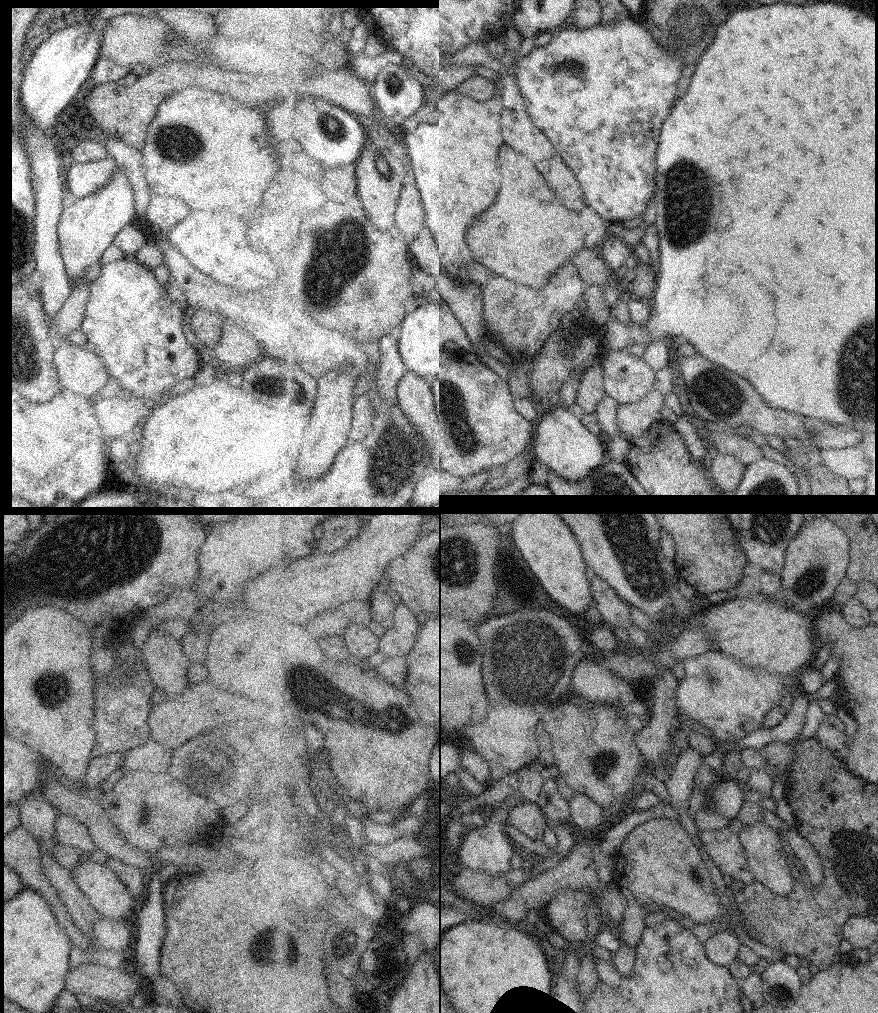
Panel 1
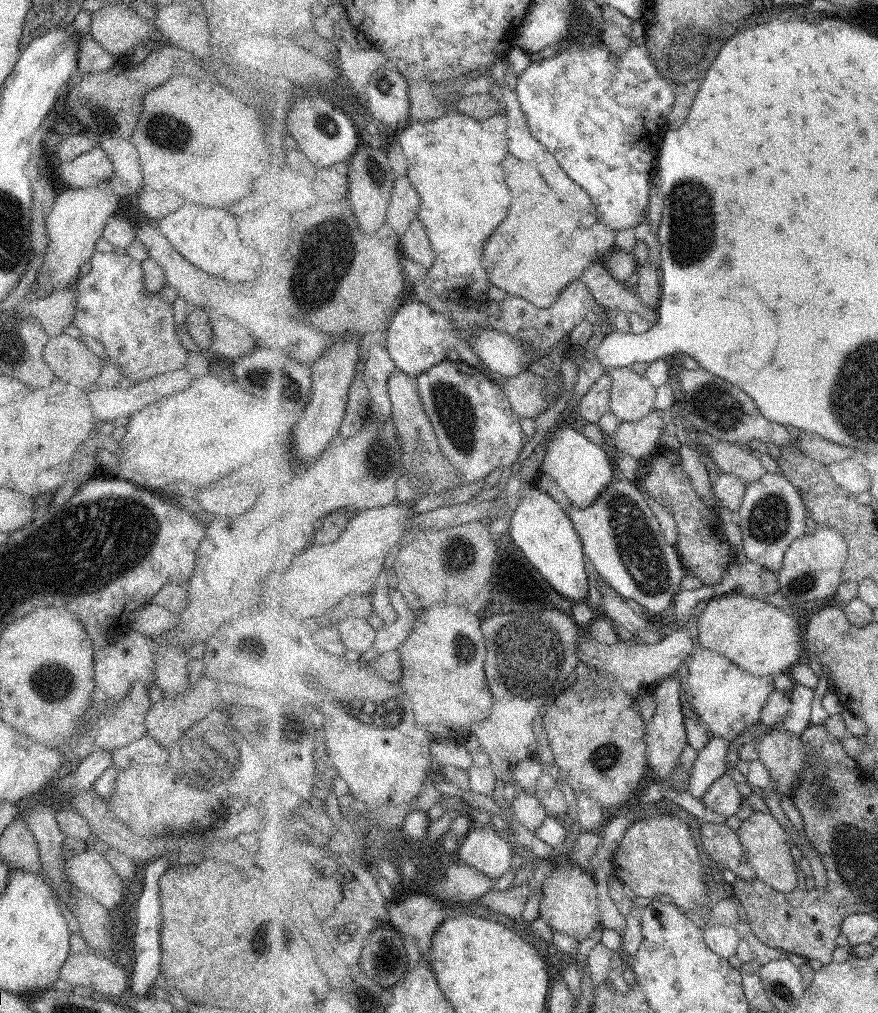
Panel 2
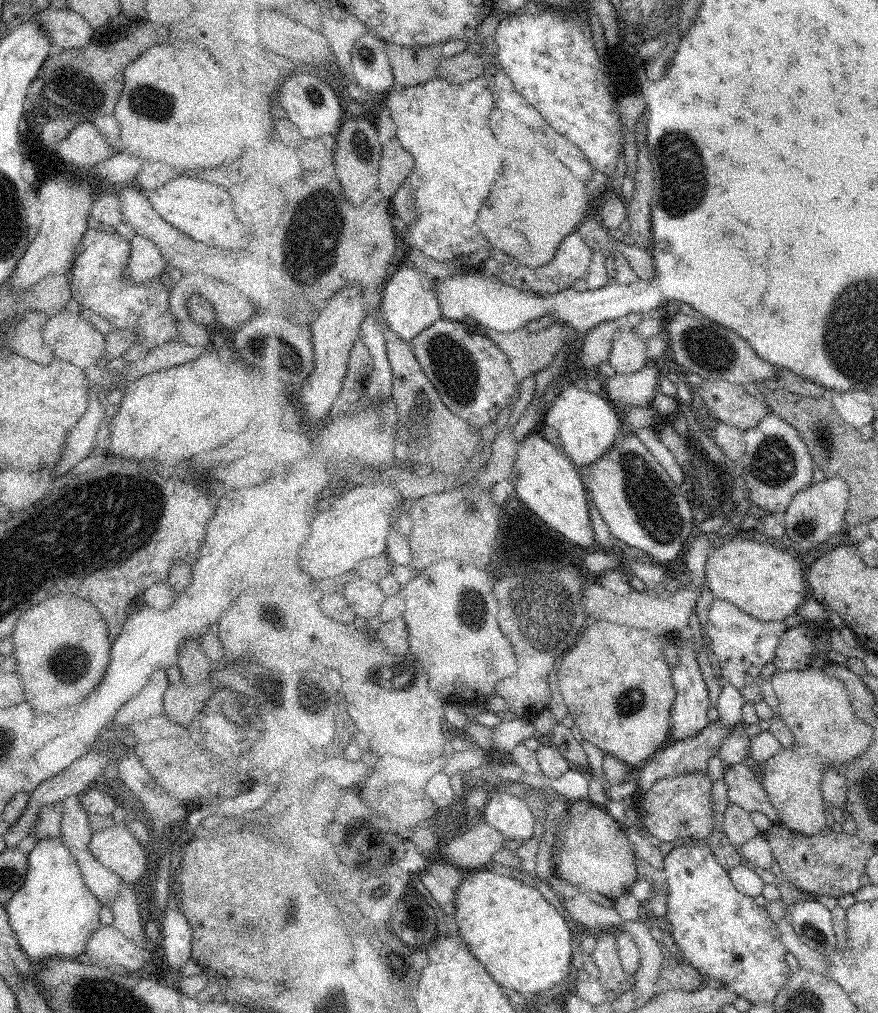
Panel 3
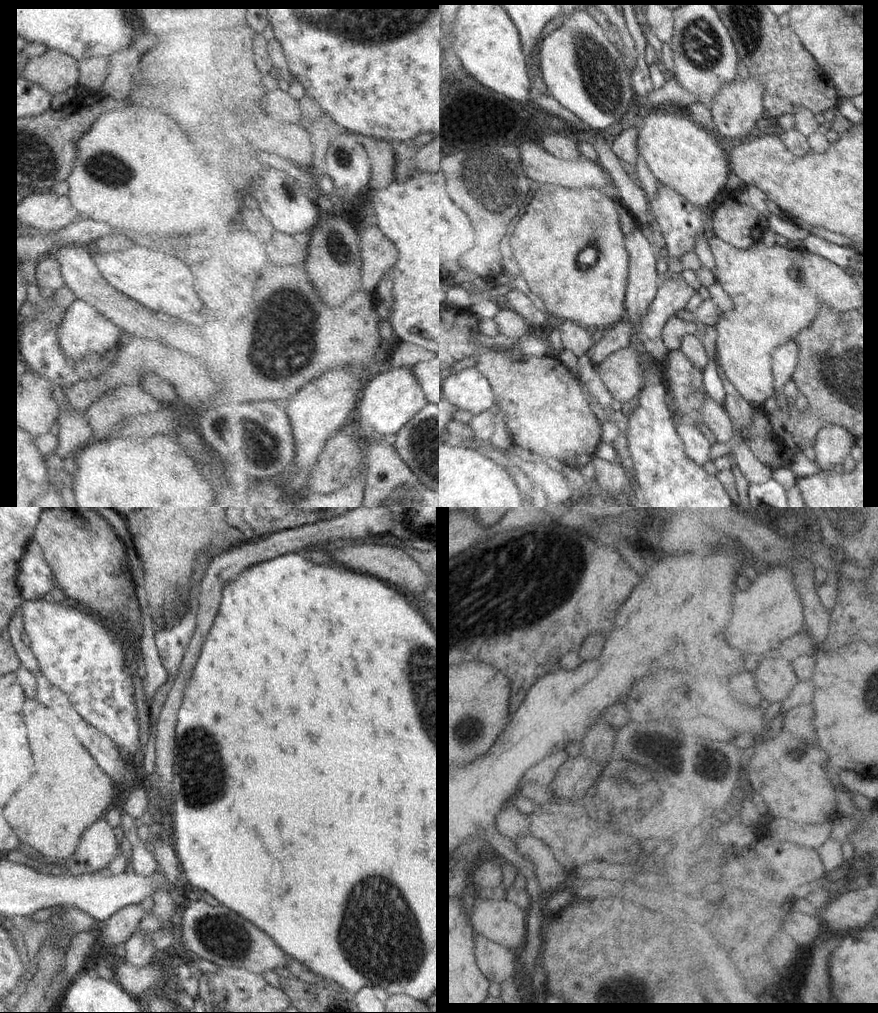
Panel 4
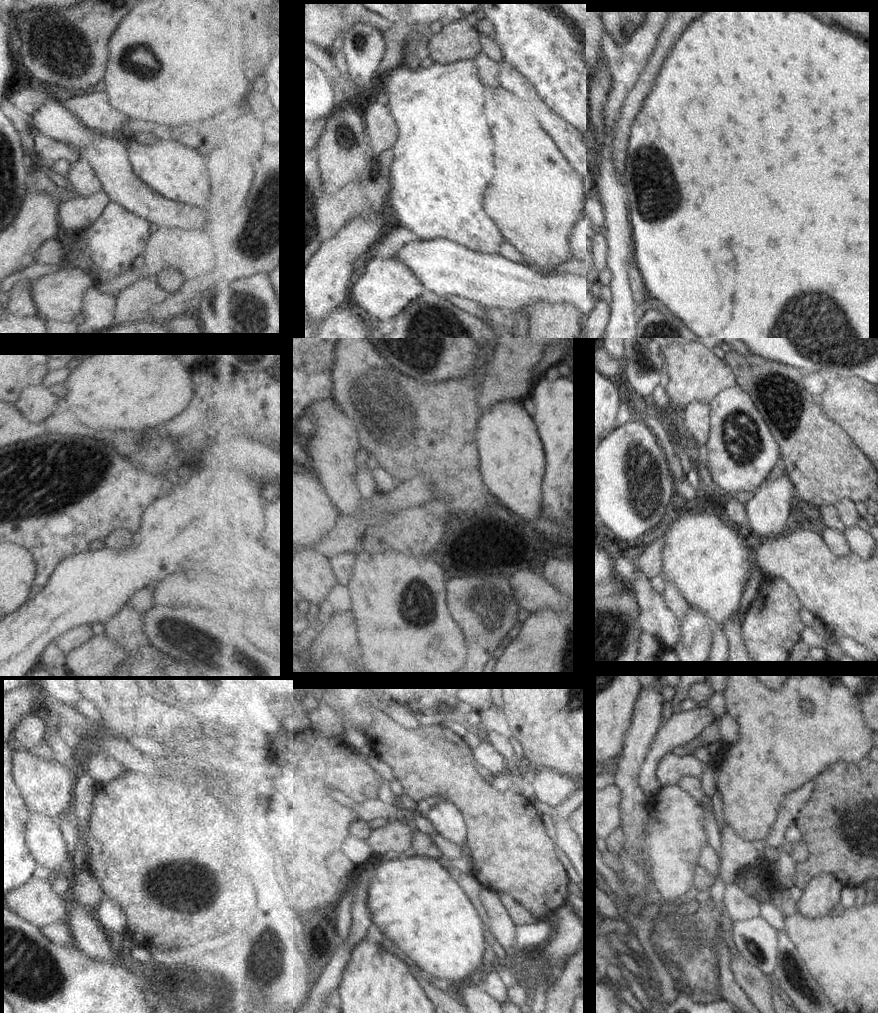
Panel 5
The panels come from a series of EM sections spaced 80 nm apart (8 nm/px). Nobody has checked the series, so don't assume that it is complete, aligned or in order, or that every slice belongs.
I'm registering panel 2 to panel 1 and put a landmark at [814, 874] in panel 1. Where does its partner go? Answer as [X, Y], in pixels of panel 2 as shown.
[813, 867]

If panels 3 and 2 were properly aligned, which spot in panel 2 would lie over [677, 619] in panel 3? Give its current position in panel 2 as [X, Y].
[665, 673]

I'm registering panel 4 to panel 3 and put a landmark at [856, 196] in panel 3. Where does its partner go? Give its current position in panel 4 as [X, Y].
[365, 785]

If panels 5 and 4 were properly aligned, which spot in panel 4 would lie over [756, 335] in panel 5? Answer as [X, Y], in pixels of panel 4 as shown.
[326, 929]

